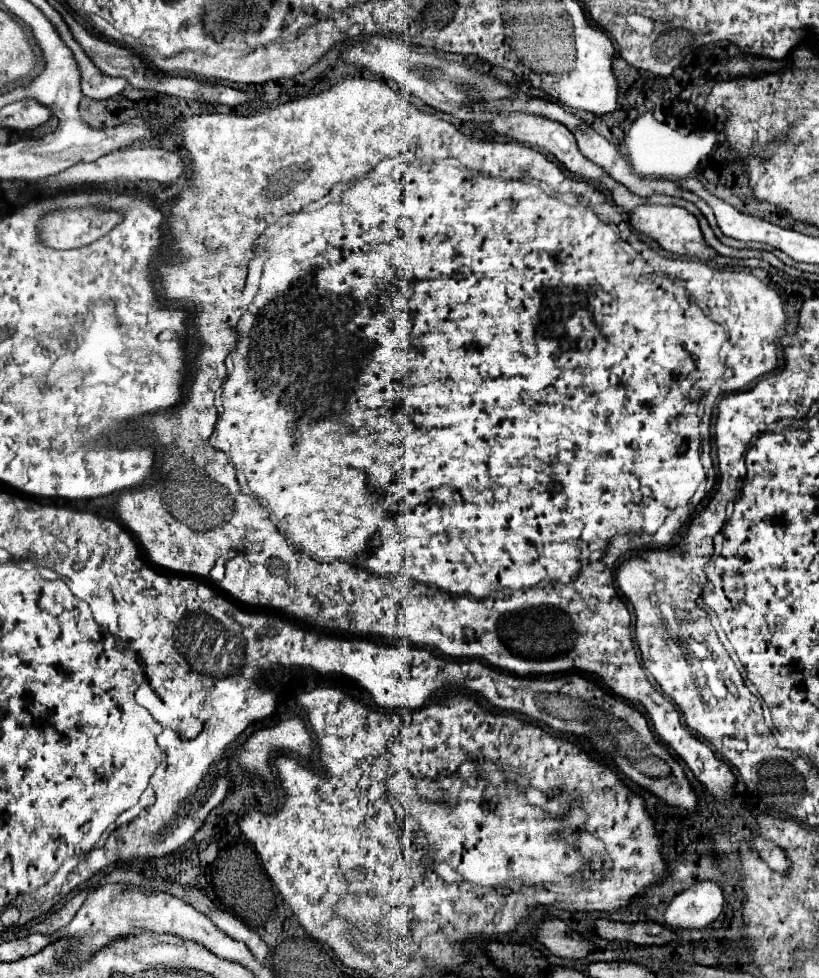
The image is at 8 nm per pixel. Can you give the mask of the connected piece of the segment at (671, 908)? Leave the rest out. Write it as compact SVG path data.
M704 880L678 894L666 908L666 926L670 928L704 928L722 912L722 890L716 882Z

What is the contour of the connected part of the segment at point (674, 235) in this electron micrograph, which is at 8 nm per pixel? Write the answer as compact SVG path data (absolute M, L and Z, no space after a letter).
M644 204L640 208L636 208L636 212L630 214L630 222L634 226L634 230L650 236L652 240L656 240L660 244L662 250L670 252L670 254L678 254L678 256L688 256L688 258L700 258L700 260L720 260L720 254L716 254L706 242L704 236L700 232L698 220L686 212L684 208L678 206L652 206L652 204Z

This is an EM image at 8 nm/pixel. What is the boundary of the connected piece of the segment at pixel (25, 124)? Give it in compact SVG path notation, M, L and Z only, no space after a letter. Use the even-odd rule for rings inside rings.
M32 98L12 102L4 106L4 126L14 130L30 130L44 124L52 116L52 110Z

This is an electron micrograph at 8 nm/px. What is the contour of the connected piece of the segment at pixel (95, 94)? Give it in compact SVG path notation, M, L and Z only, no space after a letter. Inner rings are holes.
M84 60L84 66L78 66L82 80L80 80L80 88L82 94L86 98L92 100L104 100L104 98L112 98L116 94L120 94L126 86L124 78L112 78L112 76L104 76L94 64L92 60Z

